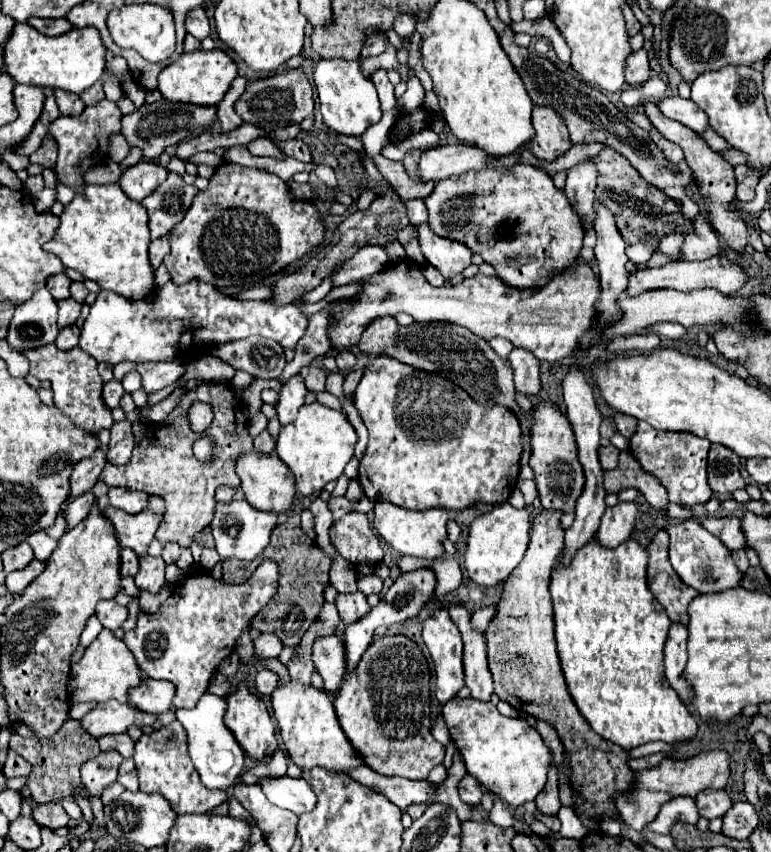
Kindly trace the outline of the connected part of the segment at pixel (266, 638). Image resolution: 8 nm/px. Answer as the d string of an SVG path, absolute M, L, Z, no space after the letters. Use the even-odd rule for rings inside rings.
M262 634L258 640L254 640L254 658L278 658L282 652L282 642L274 634Z

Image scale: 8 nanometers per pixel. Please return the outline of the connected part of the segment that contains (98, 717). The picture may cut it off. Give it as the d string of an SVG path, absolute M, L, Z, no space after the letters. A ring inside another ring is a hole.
M108 700L108 702L96 704L88 714L84 714L80 724L82 724L82 730L90 732L90 736L94 736L98 740L106 734L128 732L130 726L138 726L138 728L154 726L156 720L158 720L158 716L138 712L130 704Z

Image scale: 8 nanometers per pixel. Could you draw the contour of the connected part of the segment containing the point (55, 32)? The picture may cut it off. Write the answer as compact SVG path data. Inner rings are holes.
M30 18L28 24L32 28L36 28L38 32L46 34L46 36L60 36L60 34L66 34L72 30L72 24L64 18L58 18L58 20L50 20L50 18Z

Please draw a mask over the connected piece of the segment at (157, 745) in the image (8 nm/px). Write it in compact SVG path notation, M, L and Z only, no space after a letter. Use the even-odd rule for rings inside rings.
M172 722L172 726L164 726L150 736L142 734L142 738L136 742L134 762L140 776L140 790L160 792L176 814L206 814L228 800L226 792L208 790L200 782L200 776L190 764L190 756L186 752L186 732L178 722Z

